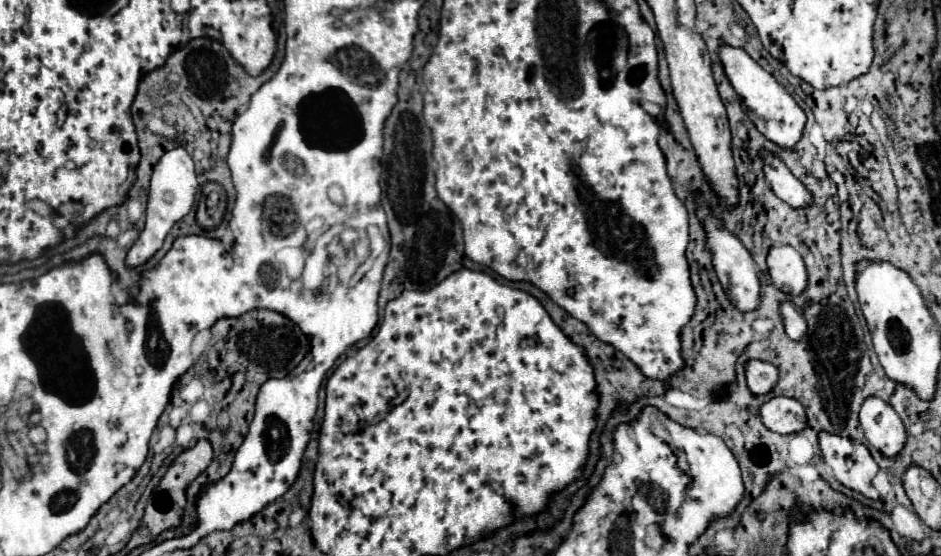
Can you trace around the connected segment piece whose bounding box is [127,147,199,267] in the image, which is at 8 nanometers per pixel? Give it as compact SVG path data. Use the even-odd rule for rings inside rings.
M175 147L175 149L167 151L167 153L163 153L163 157L153 167L153 175L151 175L145 229L143 229L141 237L137 239L137 243L127 253L127 265L129 267L145 263L161 247L161 243L163 243L165 235L169 233L169 229L181 217L185 217L189 213L189 209L193 207L197 187L199 187L199 183L197 183L197 175L195 175L195 167L193 167L191 155L183 147Z

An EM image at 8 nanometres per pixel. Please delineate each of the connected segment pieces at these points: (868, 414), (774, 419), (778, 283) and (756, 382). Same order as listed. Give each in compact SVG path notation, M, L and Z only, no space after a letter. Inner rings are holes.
M867 397L859 411L859 421L867 441L883 455L897 455L905 445L905 427L895 409L881 397Z
M773 397L761 405L759 413L765 427L781 435L797 433L807 425L803 405L791 397Z
M791 245L771 247L767 253L767 267L771 281L783 293L799 295L807 287L807 271L803 269L803 259Z
M751 359L745 365L745 379L747 379L749 389L755 395L765 395L773 389L773 385L777 381L777 369L775 369L775 365L771 365L767 361Z

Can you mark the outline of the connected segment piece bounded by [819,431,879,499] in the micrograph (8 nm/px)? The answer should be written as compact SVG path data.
M819 431L819 447L825 463L833 469L835 479L845 487L877 499L879 493L871 487L871 479L879 471L869 449L851 437L841 437L829 431Z

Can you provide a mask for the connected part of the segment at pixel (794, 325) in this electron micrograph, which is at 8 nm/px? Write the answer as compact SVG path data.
M781 301L779 303L779 313L781 313L783 325L785 325L785 333L791 339L799 339L807 331L807 321L803 317L803 311L795 303Z

